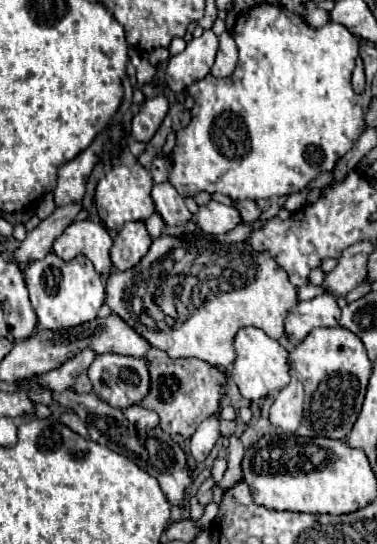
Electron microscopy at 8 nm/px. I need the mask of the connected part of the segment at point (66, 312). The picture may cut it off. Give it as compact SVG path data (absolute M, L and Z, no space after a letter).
M48 253L44 259L32 261L24 277L30 291L30 303L38 315L40 327L44 329L64 329L92 321L104 303L104 283L90 259L84 255L78 255L66 263L54 253Z

